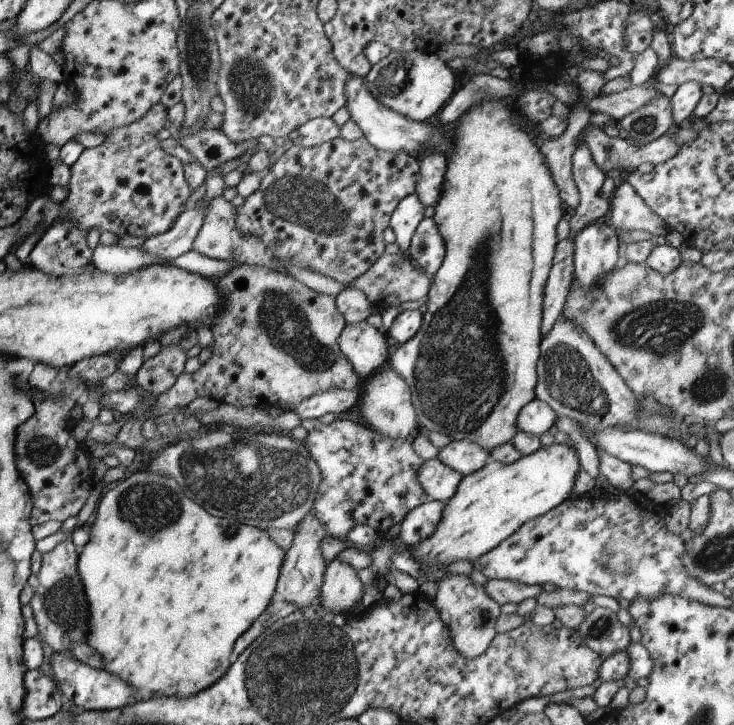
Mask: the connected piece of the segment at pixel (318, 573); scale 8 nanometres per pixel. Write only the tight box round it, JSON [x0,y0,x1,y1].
[274,514,327,609]

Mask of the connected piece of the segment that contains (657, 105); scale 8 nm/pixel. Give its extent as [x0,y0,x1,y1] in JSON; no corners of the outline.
[616,94,674,144]

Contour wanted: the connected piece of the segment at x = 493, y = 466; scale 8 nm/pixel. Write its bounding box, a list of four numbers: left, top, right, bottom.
[407,442,579,567]

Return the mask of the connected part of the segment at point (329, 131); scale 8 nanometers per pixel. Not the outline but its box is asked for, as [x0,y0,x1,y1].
[286,117,339,147]

